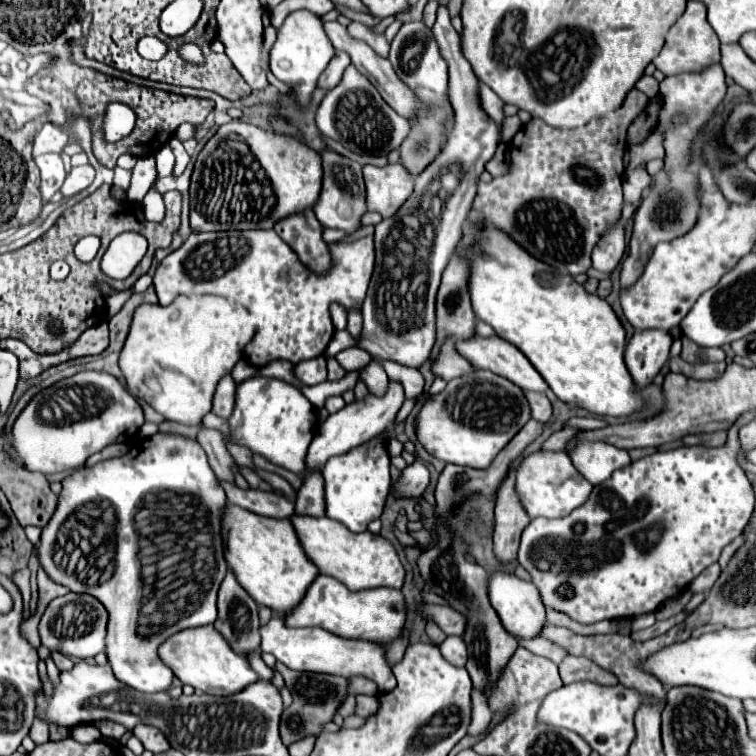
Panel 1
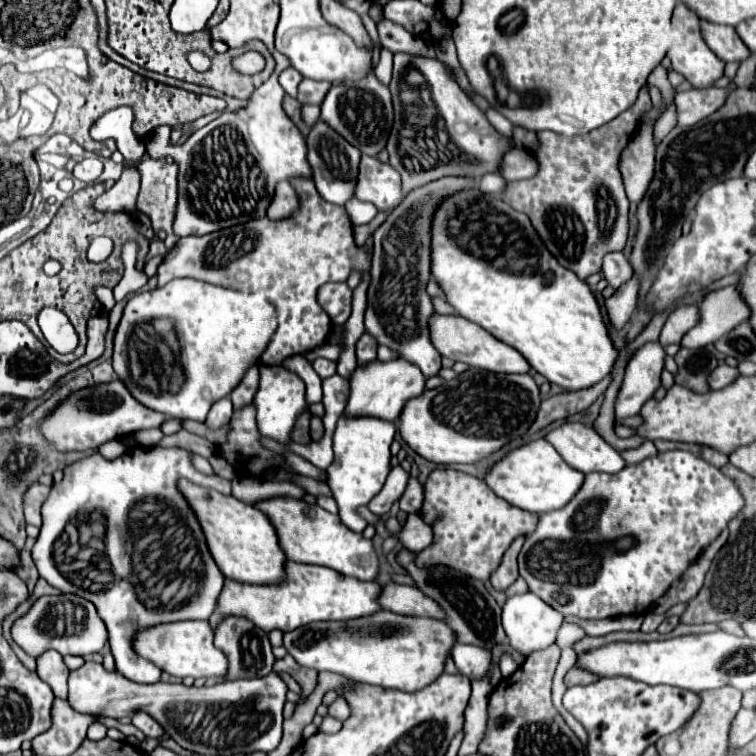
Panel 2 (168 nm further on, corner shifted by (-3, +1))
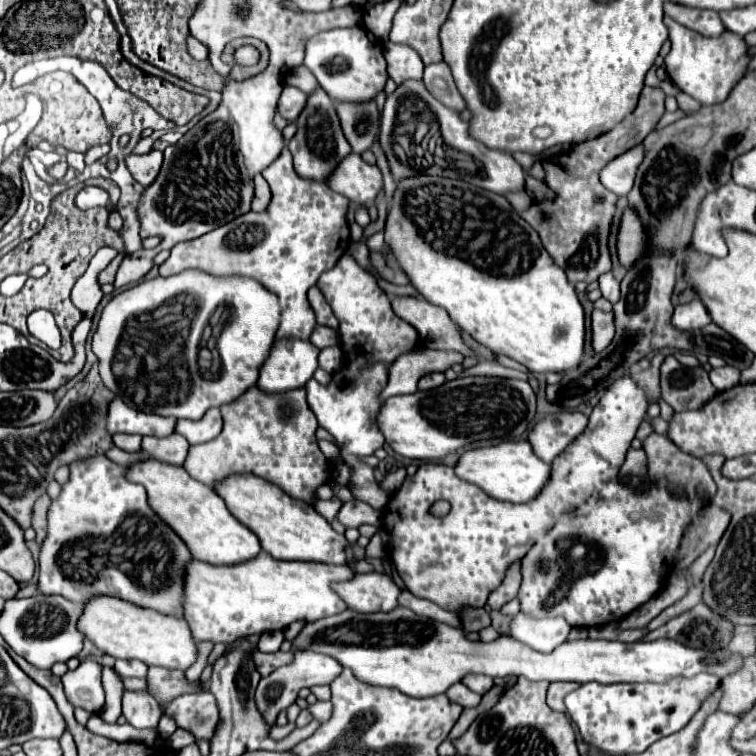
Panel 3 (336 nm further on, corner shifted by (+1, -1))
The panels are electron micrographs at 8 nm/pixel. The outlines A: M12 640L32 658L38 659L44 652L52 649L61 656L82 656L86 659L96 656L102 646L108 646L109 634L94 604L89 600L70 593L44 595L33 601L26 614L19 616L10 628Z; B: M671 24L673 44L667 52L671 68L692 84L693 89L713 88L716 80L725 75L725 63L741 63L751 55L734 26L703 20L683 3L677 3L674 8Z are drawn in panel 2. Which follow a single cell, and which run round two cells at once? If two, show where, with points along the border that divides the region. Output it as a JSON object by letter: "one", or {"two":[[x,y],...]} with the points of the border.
{"A":"one","B":{"two":[[701,19],[699,21],[701,37],[706,45],[724,63]]}}

